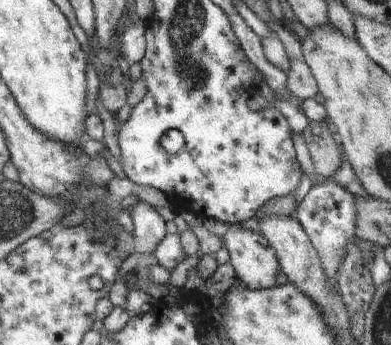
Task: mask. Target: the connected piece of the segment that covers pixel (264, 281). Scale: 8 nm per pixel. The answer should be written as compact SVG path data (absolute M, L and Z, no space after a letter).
M228 224L224 237L237 278L251 290L267 290L279 286L276 275L280 264L275 249L258 233L246 230L239 224Z

